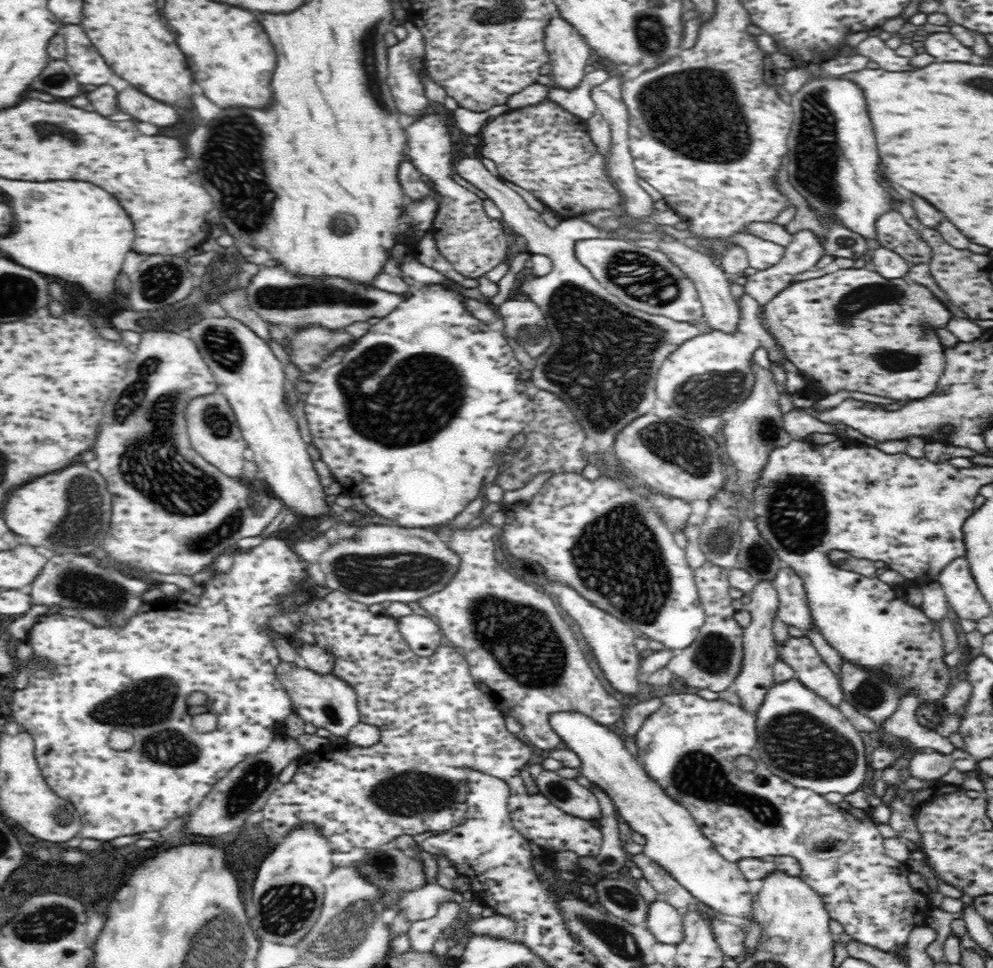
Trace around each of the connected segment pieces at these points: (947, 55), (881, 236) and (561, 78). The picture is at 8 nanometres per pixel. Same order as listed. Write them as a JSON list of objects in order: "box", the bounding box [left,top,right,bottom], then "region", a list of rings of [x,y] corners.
[{"box":[925,32,974,62],"region":[[[942,32],[930,33],[925,39],[925,48],[925,52],[942,62],[970,62],[974,54],[974,51],[962,46],[956,38]]]},{"box":[875,209,930,264],"region":[[[894,209],[876,218],[875,245],[886,247],[904,257],[909,264],[930,260],[930,245]]]},{"box":[544,16,590,90],"region":[[[561,16],[553,18],[545,28],[544,42],[549,54],[549,63],[552,64],[550,86],[560,89],[572,90],[576,88],[584,78],[584,68],[590,58],[590,47],[587,40]]]}]

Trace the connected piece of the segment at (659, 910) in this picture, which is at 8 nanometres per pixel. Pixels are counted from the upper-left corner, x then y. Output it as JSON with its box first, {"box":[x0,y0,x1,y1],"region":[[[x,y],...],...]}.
{"box":[644,901,684,945],"region":[[[664,901],[649,903],[649,911],[644,924],[655,939],[662,944],[679,945],[684,940],[683,915]]]}

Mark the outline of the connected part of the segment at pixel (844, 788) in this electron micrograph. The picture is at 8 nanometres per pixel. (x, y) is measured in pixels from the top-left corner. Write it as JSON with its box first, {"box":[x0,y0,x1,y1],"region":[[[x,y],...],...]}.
{"box":[755,678,868,796],"region":[[[795,678],[774,684],[766,693],[763,705],[755,715],[757,726],[757,749],[759,764],[773,778],[780,778],[797,789],[810,789],[820,796],[846,796],[864,786],[868,760],[860,731],[835,706],[829,705],[824,698],[816,696],[804,688]]]}

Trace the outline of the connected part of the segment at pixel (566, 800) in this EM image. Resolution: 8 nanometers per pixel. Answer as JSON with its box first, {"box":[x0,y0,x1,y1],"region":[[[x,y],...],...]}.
{"box":[534,769,604,822],"region":[[[544,769],[534,780],[539,797],[552,802],[552,805],[561,808],[563,812],[596,822],[602,818],[604,812],[597,796],[578,784],[576,779],[565,779],[555,771]]]}

